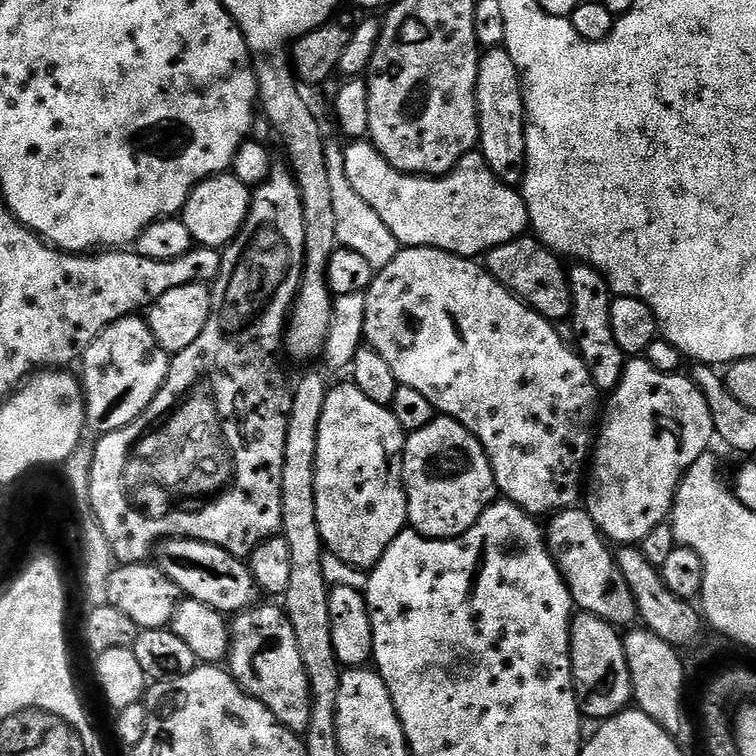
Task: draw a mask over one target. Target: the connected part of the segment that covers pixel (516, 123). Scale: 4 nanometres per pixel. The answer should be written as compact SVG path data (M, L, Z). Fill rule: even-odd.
M489 48L480 57L476 83L476 113L480 123L478 151L486 158L488 169L504 184L519 185L524 178L526 164L526 117L524 87L520 85L520 71L514 66L507 48Z

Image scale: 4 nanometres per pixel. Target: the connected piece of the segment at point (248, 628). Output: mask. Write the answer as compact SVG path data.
M257 603L244 612L235 613L230 631L232 647L228 649L227 671L232 673L233 678L240 684L241 690L258 702L262 702L266 710L270 710L270 714L274 714L274 718L278 718L282 726L297 734L304 733L310 722L312 691L310 682L306 678L306 666L302 666L302 654L298 654L298 638L294 638L294 626L290 626L283 607L276 605L275 608L272 604Z

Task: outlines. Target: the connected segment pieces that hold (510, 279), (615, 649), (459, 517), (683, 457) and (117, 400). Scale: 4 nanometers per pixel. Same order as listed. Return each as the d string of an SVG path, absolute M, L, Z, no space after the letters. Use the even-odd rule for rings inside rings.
M528 234L514 242L506 242L506 246L492 248L486 253L489 274L538 315L553 322L567 321L572 314L572 291L568 285L568 273L565 265L560 263L562 260L557 253Z
M577 611L572 617L572 679L576 682L576 698L580 701L580 710L584 716L598 718L600 721L617 716L633 703L630 666L624 649L624 636L617 625L598 618L589 612Z
M437 415L430 426L411 433L404 442L404 493L408 499L408 524L411 531L429 540L453 540L462 535L497 499L494 470L488 461L486 450L457 420Z
M632 358L625 363L620 384L616 387L615 392L607 397L607 400L608 413L605 416L603 413L602 423L598 428L598 439L594 444L594 455L590 460L590 483L586 488L586 511L598 526L600 535L605 540L616 546L636 546L646 538L646 534L650 534L650 530L654 530L654 526L665 523L669 519L680 479L686 474L686 470L690 470L690 466L694 466L694 462L698 462L698 458L702 458L704 452L713 447L711 444L712 440L714 444L716 431L714 430L714 422L710 418L710 406L706 406L706 398L700 393L700 387L687 375L654 370L644 358Z
M133 314L124 316L118 322L106 326L94 342L85 350L82 357L84 369L78 372L78 379L84 391L85 422L89 429L96 434L113 432L119 428L125 428L130 422L134 422L154 402L158 390L166 382L168 377L169 353L163 352L150 330L147 319L143 315Z

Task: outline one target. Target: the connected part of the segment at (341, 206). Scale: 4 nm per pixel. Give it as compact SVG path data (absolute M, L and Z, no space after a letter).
M327 139L324 144L326 154L326 170L329 171L329 185L333 199L333 211L337 219L337 243L343 247L354 250L370 262L377 271L385 268L393 261L401 249L401 245L394 238L394 234L387 229L385 222L357 193L346 176L345 145L338 140Z

